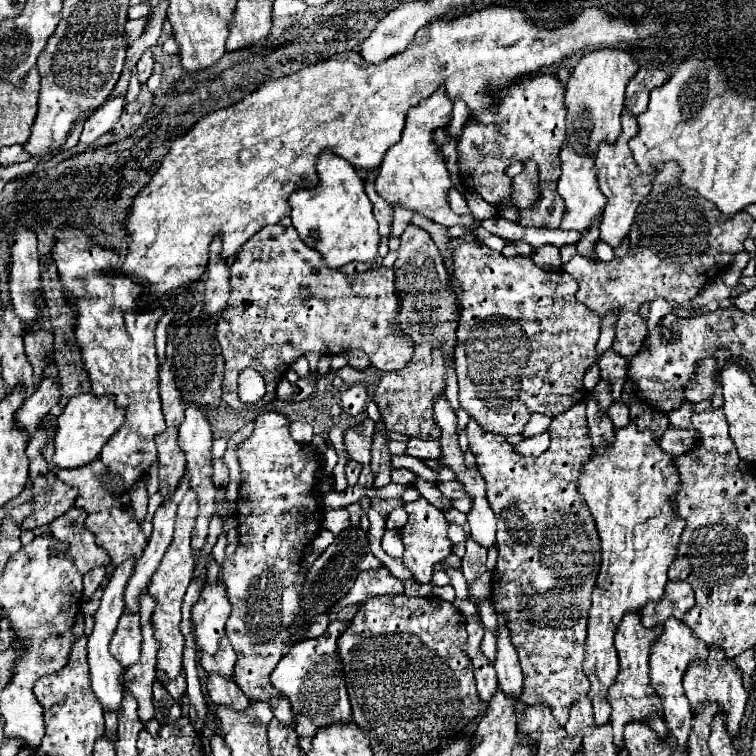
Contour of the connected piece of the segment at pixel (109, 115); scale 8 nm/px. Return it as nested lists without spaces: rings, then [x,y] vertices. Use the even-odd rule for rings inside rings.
[[[125,96],[107,100],[101,108],[97,108],[93,112],[93,116],[89,116],[89,120],[85,122],[85,128],[81,132],[81,138],[79,138],[81,144],[93,144],[99,136],[107,134],[115,126],[115,122],[119,120],[121,110],[123,110],[123,98]]]

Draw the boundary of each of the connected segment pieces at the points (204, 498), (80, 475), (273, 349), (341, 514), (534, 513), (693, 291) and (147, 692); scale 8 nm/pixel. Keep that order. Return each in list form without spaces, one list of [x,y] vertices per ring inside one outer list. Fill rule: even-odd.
[[[189,404],[185,410],[185,420],[179,426],[179,448],[185,454],[187,460],[187,472],[189,472],[189,488],[191,492],[197,492],[197,502],[199,502],[199,516],[195,522],[195,530],[193,530],[193,538],[191,538],[191,548],[193,548],[193,560],[195,564],[199,564],[201,560],[201,550],[207,542],[207,528],[209,528],[209,520],[215,512],[215,494],[217,488],[211,482],[211,430],[209,430],[209,422],[205,412],[201,412],[199,406]]]
[[[93,460],[89,466],[65,470],[65,468],[51,468],[51,472],[63,480],[69,486],[79,488],[79,496],[75,500],[75,506],[87,510],[87,512],[99,512],[99,518],[87,518],[85,528],[95,532],[97,544],[109,554],[111,568],[117,568],[125,560],[139,560],[141,552],[145,550],[147,538],[143,536],[141,528],[137,526],[129,502],[129,490],[125,490],[125,484],[119,480],[119,476],[111,474],[101,460]]]
[[[281,224],[268,225],[251,236],[239,250],[237,260],[231,265],[231,292],[225,310],[217,322],[217,340],[221,344],[221,352],[225,358],[225,378],[223,378],[223,402],[231,408],[263,408],[275,398],[275,386],[283,378],[285,370],[303,354],[319,352],[327,356],[345,354],[349,350],[363,350],[367,352],[371,366],[379,370],[399,370],[403,368],[411,354],[413,342],[409,338],[401,338],[401,330],[395,324],[397,316],[397,296],[393,284],[393,270],[391,268],[377,268],[367,270],[363,274],[341,274],[339,270],[329,270],[319,254],[309,248],[299,236],[293,226],[285,228]],[[303,290],[309,290],[311,296],[303,298]],[[253,366],[267,384],[267,398],[263,398],[257,406],[245,406],[239,402],[237,396],[237,374],[245,368]]]
[[[341,508],[341,510],[331,510],[331,512],[325,514],[323,526],[337,536],[337,532],[341,532],[341,530],[345,530],[345,528],[350,526],[349,516],[350,513],[345,512],[345,508]]]
[[[585,402],[575,404],[567,412],[553,418],[549,426],[551,446],[541,456],[523,456],[501,434],[489,434],[477,428],[475,420],[467,424],[469,450],[477,458],[477,468],[487,486],[487,500],[497,516],[497,546],[499,560],[493,570],[491,602],[509,624],[511,642],[519,652],[525,686],[525,704],[547,704],[559,726],[565,726],[573,700],[587,696],[589,680],[583,674],[583,654],[587,636],[587,612],[591,608],[591,590],[595,586],[601,546],[591,512],[585,508],[577,492],[579,472],[593,454],[591,440],[587,438]]]
[[[653,180],[651,192],[641,200],[629,230],[629,258],[603,262],[577,254],[563,270],[579,282],[579,302],[587,304],[599,318],[605,318],[607,314],[617,316],[613,350],[623,358],[631,358],[639,352],[645,338],[641,306],[651,304],[655,298],[665,298],[673,308],[687,306],[715,274],[711,254],[727,254],[729,266],[733,256],[743,250],[743,242],[753,223],[753,218],[745,216],[745,212],[725,218],[715,204],[703,200],[695,190]]]
[[[143,592],[141,596],[141,628],[143,628],[143,646],[141,646],[141,660],[133,666],[129,666],[123,674],[123,680],[127,684],[127,690],[133,694],[133,698],[139,704],[139,720],[147,724],[153,718],[153,694],[151,686],[155,682],[155,664],[157,664],[157,640],[153,638],[151,630],[151,612],[155,608],[155,602]]]

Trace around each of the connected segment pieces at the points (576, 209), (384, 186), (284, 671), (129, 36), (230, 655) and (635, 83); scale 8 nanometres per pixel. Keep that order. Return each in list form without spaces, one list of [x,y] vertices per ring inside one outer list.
[[[563,144],[559,158],[561,158],[561,176],[557,182],[557,192],[561,194],[561,198],[565,202],[565,212],[563,212],[563,220],[561,220],[559,228],[561,230],[575,230],[575,232],[583,234],[601,216],[601,212],[605,210],[607,198],[601,194],[601,190],[597,186],[595,162],[591,156],[579,156],[577,152],[573,152],[573,148],[569,148],[569,144]]]
[[[439,88],[437,92],[433,92],[433,96],[429,96],[427,100],[423,100],[419,106],[409,110],[407,116],[407,124],[403,130],[403,136],[397,144],[393,144],[385,156],[383,162],[379,166],[379,174],[375,180],[375,190],[377,194],[387,200],[389,206],[403,206],[415,214],[421,214],[441,226],[457,226],[457,224],[465,224],[467,226],[473,222],[473,214],[467,216],[459,216],[451,210],[447,194],[451,190],[451,180],[449,180],[449,172],[445,168],[443,156],[437,150],[435,142],[433,142],[433,130],[447,126],[451,120],[451,106],[453,102],[445,96],[445,90]]]
[[[335,620],[321,636],[293,644],[271,674],[273,688],[277,688],[291,702],[293,722],[299,738],[313,738],[313,734],[321,728],[327,728],[327,724],[351,722],[351,704],[343,680],[341,658],[337,654],[337,638],[345,628],[347,622]]]
[[[139,18],[139,20],[127,20],[125,22],[125,42],[131,44],[133,40],[137,40],[143,34],[143,26],[145,26],[143,18]]]
[[[223,636],[221,638],[221,646],[213,656],[209,656],[209,654],[201,656],[201,668],[207,674],[215,672],[215,674],[219,674],[223,678],[231,678],[233,676],[233,668],[235,668],[235,660],[237,660],[237,656],[235,656],[227,636]]]
[[[643,68],[635,74],[635,78],[627,86],[627,98],[625,98],[625,110],[631,116],[639,116],[645,112],[649,104],[649,94],[653,88],[667,82],[667,72],[659,68]]]

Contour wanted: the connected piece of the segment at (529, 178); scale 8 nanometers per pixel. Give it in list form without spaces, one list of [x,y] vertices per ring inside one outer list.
[[[525,162],[521,174],[513,178],[513,202],[519,208],[531,208],[537,200],[537,166],[533,162]]]

